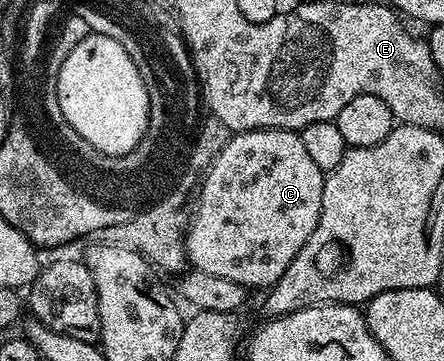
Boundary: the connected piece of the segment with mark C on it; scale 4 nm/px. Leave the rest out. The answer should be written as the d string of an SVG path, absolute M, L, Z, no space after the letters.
M271 127L235 132L222 150L217 151L212 166L199 185L196 215L194 211L184 241L188 263L202 273L214 273L214 277L238 281L238 285L245 289L272 287L282 273L286 273L290 261L298 257L298 249L306 245L310 233L314 233L318 225L325 174L318 165L314 165L308 150L302 145L302 137L295 131Z

